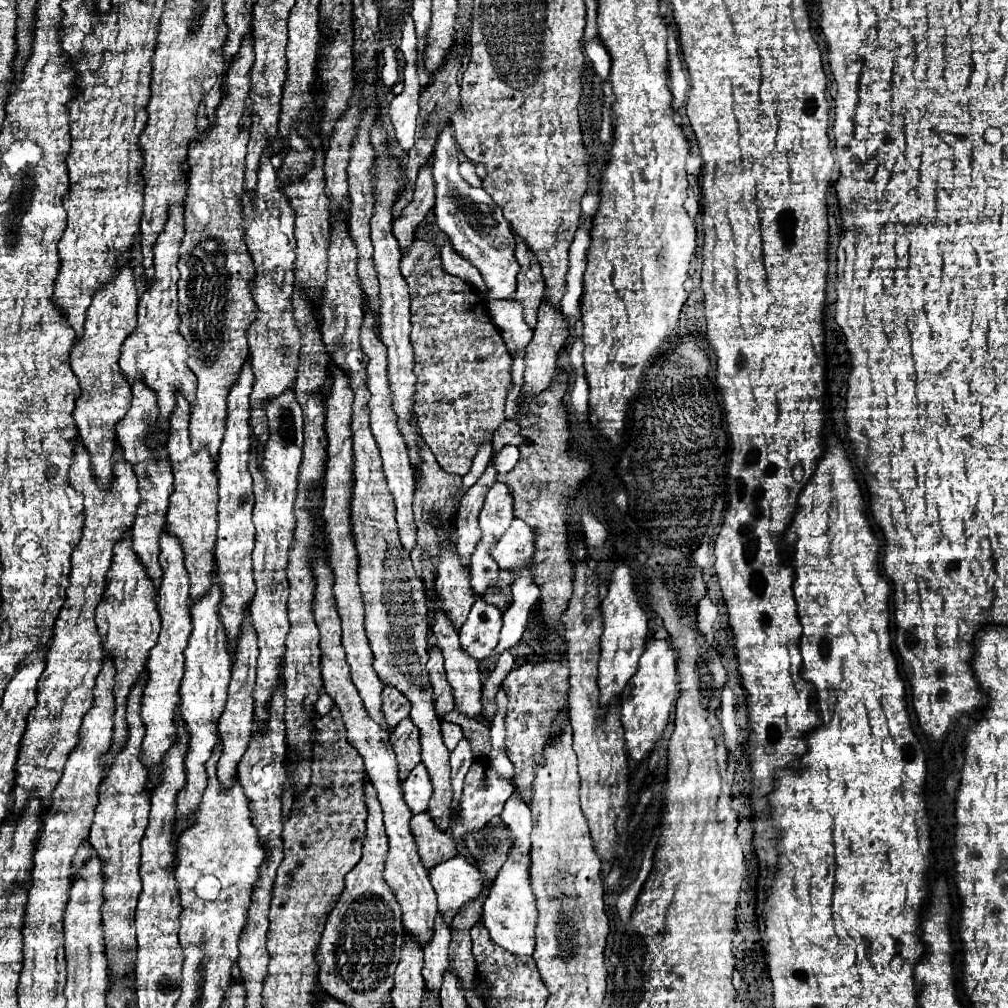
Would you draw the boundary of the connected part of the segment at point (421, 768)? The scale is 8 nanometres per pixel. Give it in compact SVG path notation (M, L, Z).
M417 765L409 777L403 781L403 795L405 801L409 805L409 809L413 813L421 813L423 809L427 809L429 797L431 797L431 781L429 781L429 773L425 769L425 765Z

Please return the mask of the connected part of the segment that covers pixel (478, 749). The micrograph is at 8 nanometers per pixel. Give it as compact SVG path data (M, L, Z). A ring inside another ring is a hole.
M451 709L449 713L445 713L443 721L451 721L461 725L465 737L469 737L471 741L471 749L475 753L475 757L487 757L489 753L489 727L485 723L477 723L471 717L465 717L463 713L457 713L457 709Z

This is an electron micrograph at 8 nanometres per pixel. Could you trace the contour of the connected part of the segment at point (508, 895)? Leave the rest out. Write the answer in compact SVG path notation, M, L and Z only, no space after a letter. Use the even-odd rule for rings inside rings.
M513 793L509 797L509 801L505 801L505 809L501 813L501 819L509 825L511 829L511 837L515 841L515 847L509 853L509 859L505 861L505 865L501 867L501 871L497 873L491 891L483 903L483 913L481 913L481 921L485 925L485 929L489 929L491 941L503 949L507 949L513 955L533 955L535 949L535 919L537 919L537 909L535 909L535 899L529 887L529 835L531 835L531 811L525 805L525 801L521 801L521 797L517 797L517 793Z

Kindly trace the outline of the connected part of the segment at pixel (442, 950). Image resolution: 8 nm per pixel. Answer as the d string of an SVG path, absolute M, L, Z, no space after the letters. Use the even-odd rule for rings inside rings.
M437 915L437 925L433 927L433 941L425 945L425 967L423 967L423 977L425 977L425 987L431 991L441 989L441 979L445 969L449 967L449 925L441 921Z

